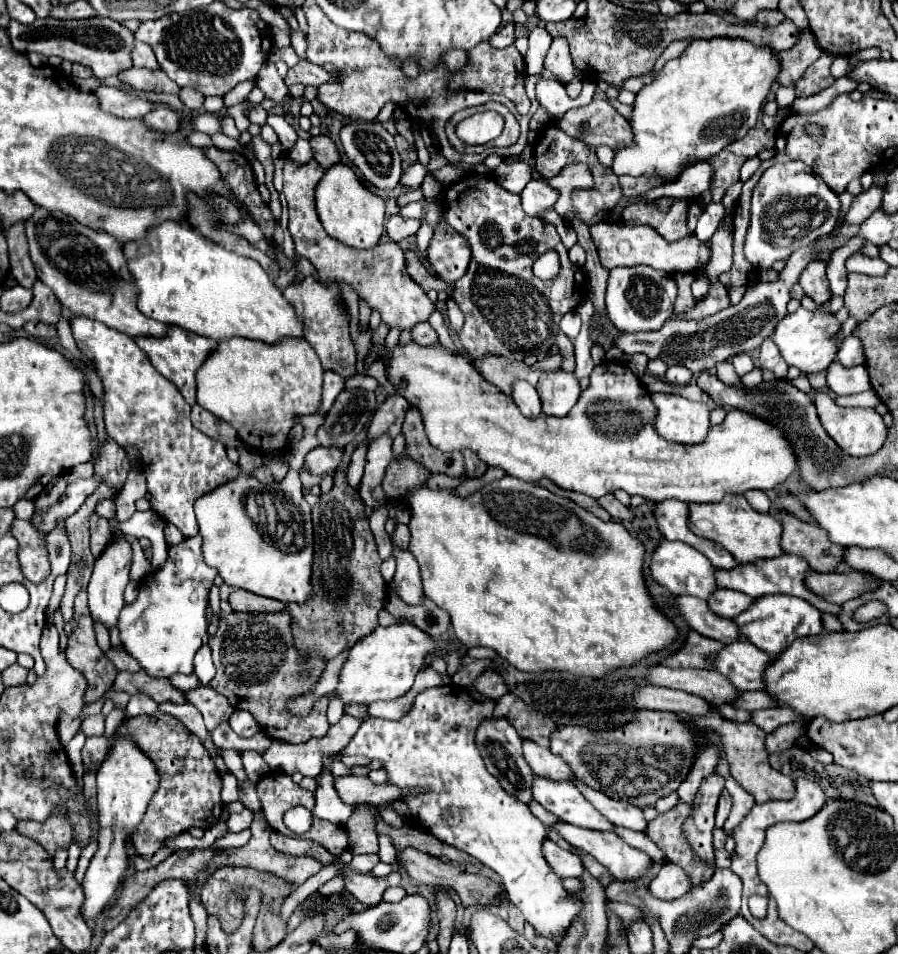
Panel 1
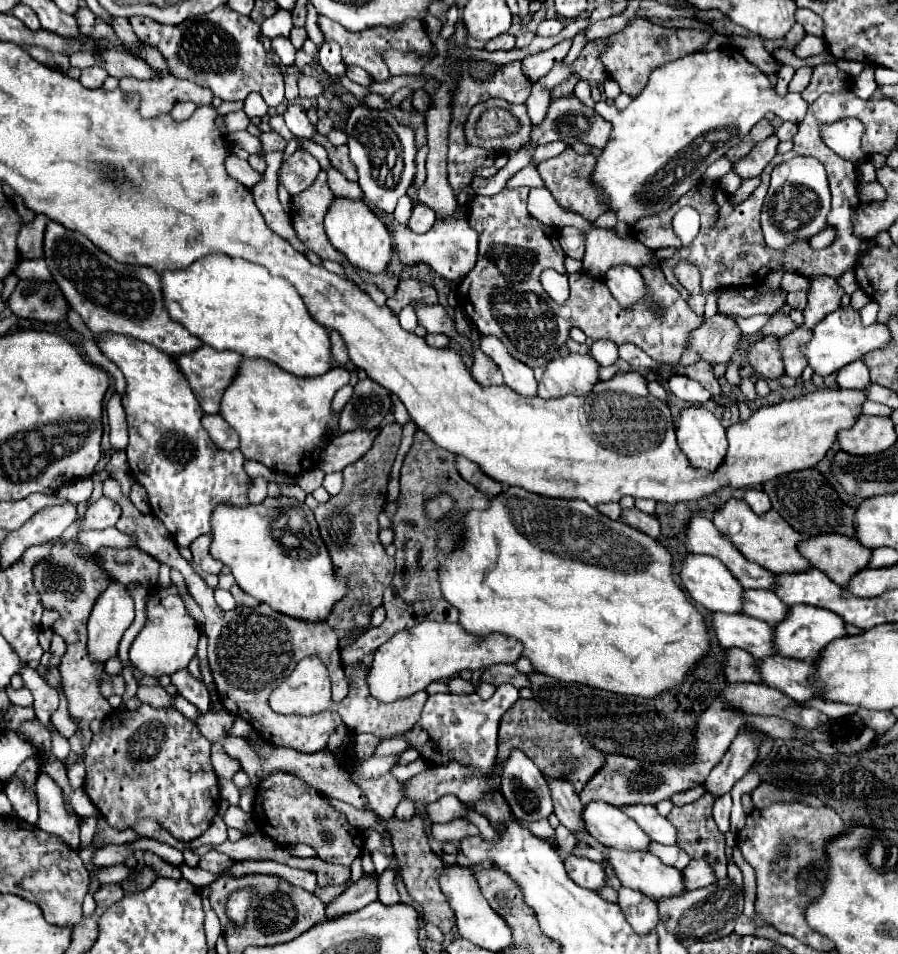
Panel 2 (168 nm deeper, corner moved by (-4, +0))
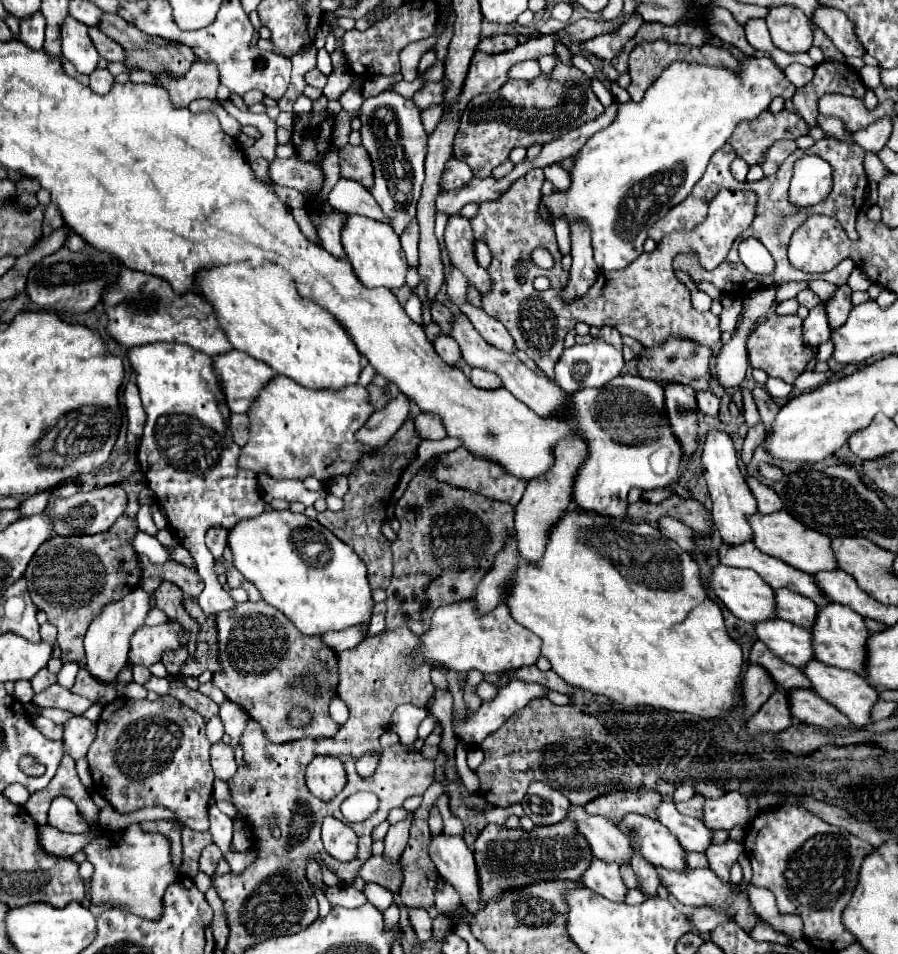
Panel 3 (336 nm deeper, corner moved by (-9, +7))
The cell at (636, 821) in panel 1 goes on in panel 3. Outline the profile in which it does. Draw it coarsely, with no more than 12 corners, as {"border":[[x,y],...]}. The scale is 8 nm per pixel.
{"border":[[672,802],[656,816],[684,850],[706,852],[710,830],[702,820],[682,816]]}

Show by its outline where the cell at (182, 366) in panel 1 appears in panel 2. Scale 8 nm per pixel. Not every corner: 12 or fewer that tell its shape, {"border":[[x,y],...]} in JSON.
{"border":[[203,345],[175,359],[203,411],[219,413],[243,357]]}

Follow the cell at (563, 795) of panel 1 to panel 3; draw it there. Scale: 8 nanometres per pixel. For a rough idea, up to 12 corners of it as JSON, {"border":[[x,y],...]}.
{"border":[[648,816],[616,822],[650,864],[684,870],[684,850]]}

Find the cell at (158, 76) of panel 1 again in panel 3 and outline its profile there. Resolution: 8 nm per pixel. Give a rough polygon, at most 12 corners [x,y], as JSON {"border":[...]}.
{"border":[[94,26],[88,34],[102,58],[124,62],[124,48]]}

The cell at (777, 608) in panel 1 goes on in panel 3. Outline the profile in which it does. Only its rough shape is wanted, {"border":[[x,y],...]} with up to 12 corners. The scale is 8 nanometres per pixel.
{"border":[[842,604],[818,608],[812,652],[862,674],[868,630]]}

